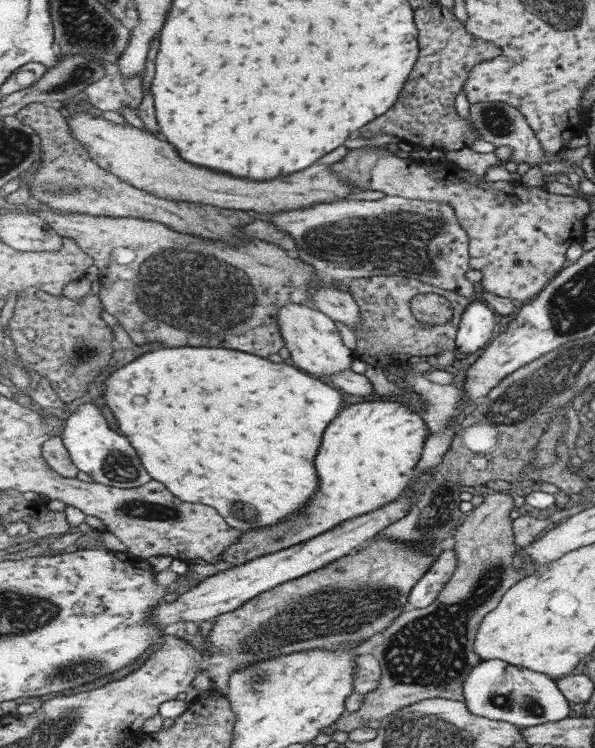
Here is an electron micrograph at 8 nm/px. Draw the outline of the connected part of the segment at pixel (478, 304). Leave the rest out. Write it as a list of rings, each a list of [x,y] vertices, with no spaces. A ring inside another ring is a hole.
[[[473,298],[464,312],[456,344],[458,352],[473,354],[482,352],[493,340],[499,314],[495,314],[485,300]]]

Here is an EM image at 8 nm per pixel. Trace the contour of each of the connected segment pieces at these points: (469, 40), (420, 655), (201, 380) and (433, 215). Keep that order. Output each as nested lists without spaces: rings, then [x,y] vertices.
[[[440,1],[424,2],[417,9],[416,21],[421,57],[392,110],[373,120],[361,132],[366,137],[395,134],[403,138],[409,146],[415,144],[429,151],[463,150],[470,147],[477,137],[482,136],[473,131],[465,120],[461,120],[457,114],[455,98],[463,90],[463,85],[467,84],[473,69],[479,64],[501,57],[504,51],[501,45],[475,37],[468,31],[466,23],[457,18],[454,10]]]
[[[500,492],[487,495],[478,507],[468,513],[467,520],[463,526],[460,526],[454,540],[449,543],[456,549],[459,558],[459,567],[451,576],[451,581],[437,601],[427,608],[403,613],[383,632],[383,641],[373,647],[374,656],[384,668],[379,688],[367,693],[359,708],[343,714],[334,728],[341,732],[353,732],[357,728],[367,727],[367,722],[371,720],[381,721],[421,700],[445,697],[465,701],[465,680],[469,672],[482,662],[474,649],[476,634],[479,632],[482,620],[499,606],[503,596],[523,578],[515,558],[518,548],[513,534],[513,518],[511,518],[513,508],[515,508],[515,498],[509,493]]]
[[[189,346],[189,348],[157,348],[157,350],[147,352],[145,356],[139,356],[131,364],[119,368],[117,372],[113,372],[109,376],[109,380],[105,382],[105,386],[107,386],[107,392],[105,392],[104,399],[110,410],[113,410],[112,413],[121,434],[128,437],[136,448],[152,478],[165,484],[173,494],[185,502],[209,504],[216,508],[229,525],[233,525],[242,533],[275,524],[281,518],[289,516],[291,512],[297,512],[305,502],[309,502],[309,498],[315,494],[315,490],[319,486],[315,458],[319,454],[323,434],[325,434],[327,426],[341,414],[343,402],[345,402],[345,396],[339,390],[327,386],[327,383],[319,382],[319,379],[311,378],[311,374],[309,376],[303,374],[303,370],[297,370],[295,366],[271,362],[267,358],[253,356],[253,354],[239,352],[239,350],[229,350],[229,348],[193,348],[193,346]]]
[[[386,195],[377,200],[343,200],[261,217],[291,233],[299,247],[296,255],[315,265],[319,273],[323,272],[334,279],[401,275],[430,284],[433,289],[441,287],[471,298],[477,290],[467,278],[467,272],[471,272],[471,237],[467,229],[463,229],[451,203]]]

